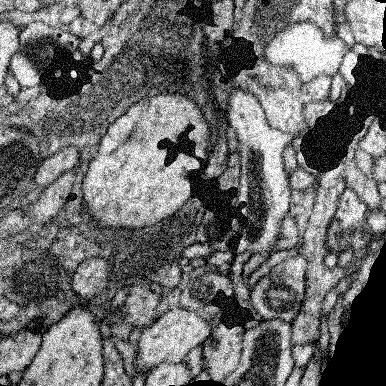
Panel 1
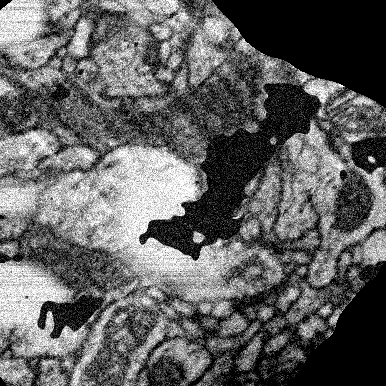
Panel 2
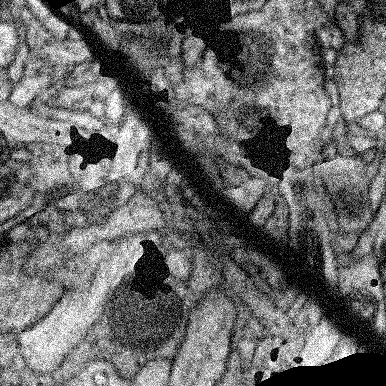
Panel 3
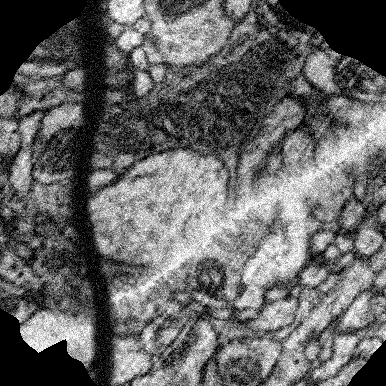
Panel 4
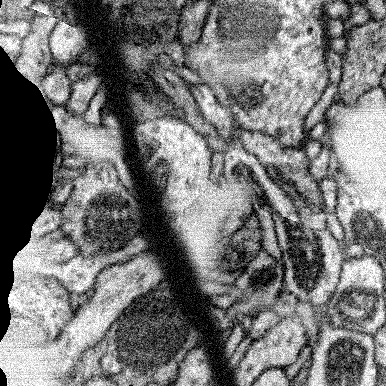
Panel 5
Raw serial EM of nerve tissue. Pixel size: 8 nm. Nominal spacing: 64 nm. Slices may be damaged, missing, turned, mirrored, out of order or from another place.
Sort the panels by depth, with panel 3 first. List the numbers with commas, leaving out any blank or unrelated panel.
3, 5, 1, 4, 2

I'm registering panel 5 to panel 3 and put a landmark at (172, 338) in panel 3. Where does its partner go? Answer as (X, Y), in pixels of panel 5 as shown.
(174, 361)

